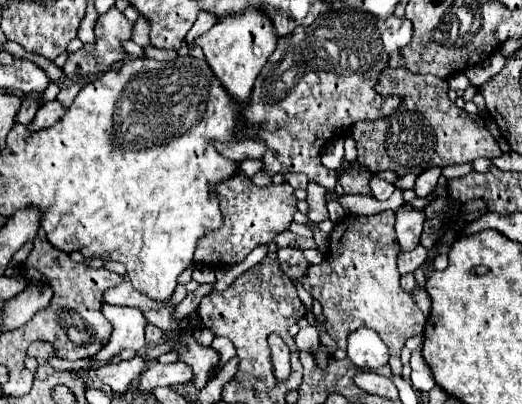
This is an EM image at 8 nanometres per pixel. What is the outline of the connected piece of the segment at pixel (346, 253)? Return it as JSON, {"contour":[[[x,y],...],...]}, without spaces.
{"contour":[[[392,210],[368,218],[346,216],[330,234],[330,252],[324,262],[310,266],[306,278],[300,278],[310,296],[322,304],[326,330],[336,340],[338,348],[344,350],[344,342],[354,330],[362,326],[372,328],[390,350],[388,364],[394,376],[402,374],[400,350],[404,342],[422,332],[426,324],[426,316],[414,302],[412,294],[400,288],[400,272],[396,268],[398,254],[400,248],[396,242]]]}

